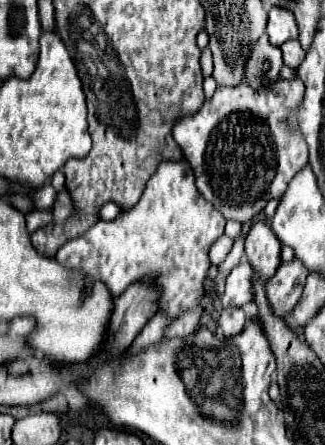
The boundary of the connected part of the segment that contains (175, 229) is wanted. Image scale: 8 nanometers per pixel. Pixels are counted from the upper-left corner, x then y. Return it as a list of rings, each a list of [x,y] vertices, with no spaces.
[[[165,160],[159,164],[157,172],[149,178],[139,202],[131,210],[121,212],[115,220],[109,220],[109,222],[99,220],[85,234],[67,240],[59,248],[55,260],[69,270],[83,272],[85,274],[83,278],[89,280],[87,282],[89,286],[97,280],[103,282],[109,288],[113,298],[117,298],[133,282],[145,282],[145,284],[157,286],[157,292],[159,292],[157,312],[169,316],[169,326],[165,328],[163,338],[165,340],[193,338],[193,334],[199,328],[201,314],[203,314],[203,306],[201,306],[201,300],[205,296],[203,284],[211,268],[209,248],[213,246],[215,240],[223,236],[223,232],[225,232],[225,218],[221,216],[221,212],[213,208],[213,204],[209,204],[199,194],[189,162],[187,160],[179,160],[179,162]]]

